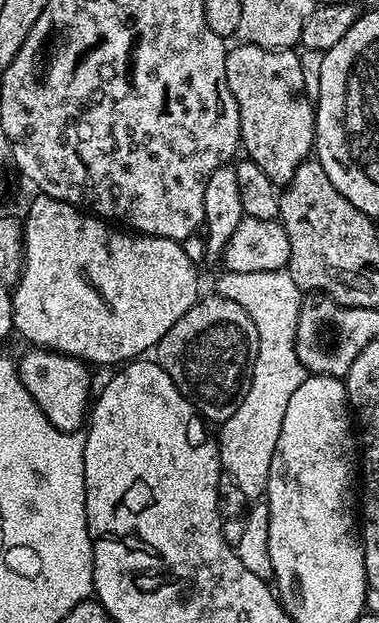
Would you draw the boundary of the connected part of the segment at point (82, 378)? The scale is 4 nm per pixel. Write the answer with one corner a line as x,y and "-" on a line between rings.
29,349
29,352
19,359
19,370
27,393
35,397
39,409
43,409
51,425
55,425
60,431
70,433
82,430
87,419
87,408
91,403
90,368
82,360
75,359
71,355
61,355
58,351

